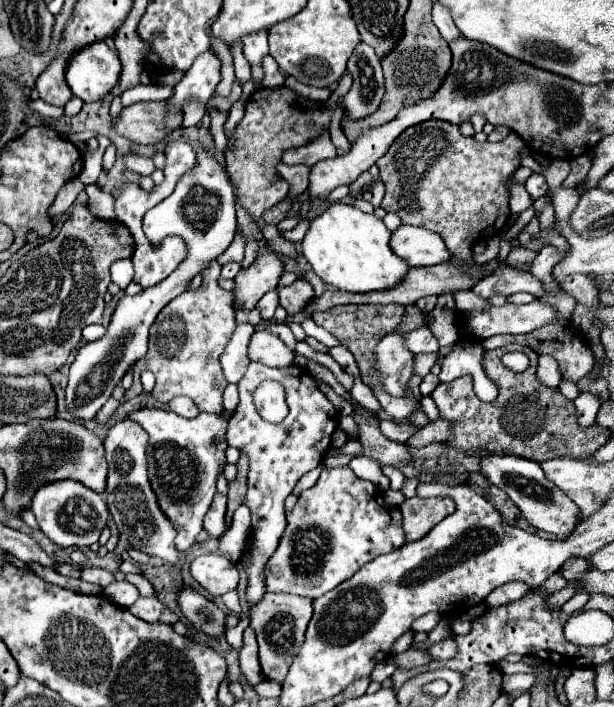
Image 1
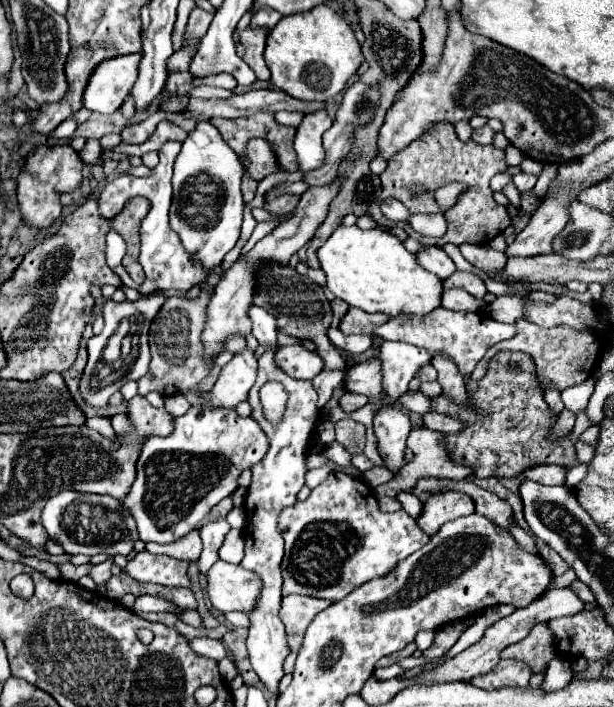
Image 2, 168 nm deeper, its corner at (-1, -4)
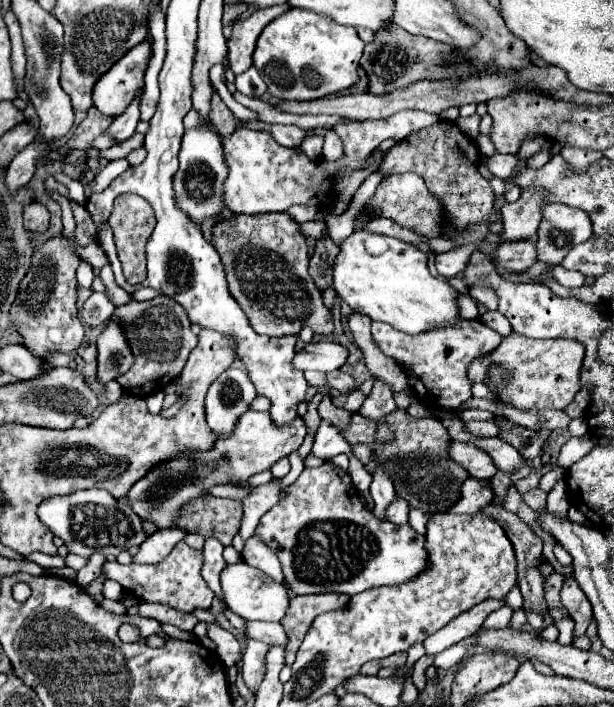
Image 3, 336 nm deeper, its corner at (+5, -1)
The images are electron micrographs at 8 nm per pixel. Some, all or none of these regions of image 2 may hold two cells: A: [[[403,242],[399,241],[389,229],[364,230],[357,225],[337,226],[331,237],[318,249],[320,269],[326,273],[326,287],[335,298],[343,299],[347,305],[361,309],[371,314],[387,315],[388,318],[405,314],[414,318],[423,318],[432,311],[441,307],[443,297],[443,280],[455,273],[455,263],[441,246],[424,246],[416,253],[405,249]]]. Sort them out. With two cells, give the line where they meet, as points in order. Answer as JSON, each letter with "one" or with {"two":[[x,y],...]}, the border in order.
{"A":{"two":[[416,254],[416,260],[425,269],[433,272],[442,280]]}}

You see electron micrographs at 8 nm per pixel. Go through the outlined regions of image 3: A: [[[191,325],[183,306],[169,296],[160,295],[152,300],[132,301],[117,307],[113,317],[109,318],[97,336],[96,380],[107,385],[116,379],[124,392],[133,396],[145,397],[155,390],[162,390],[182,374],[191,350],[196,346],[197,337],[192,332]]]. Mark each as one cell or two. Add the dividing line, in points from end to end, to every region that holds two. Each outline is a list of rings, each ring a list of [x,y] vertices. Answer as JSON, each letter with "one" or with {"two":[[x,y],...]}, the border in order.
{"A":{"two":[[113,317],[122,325],[123,335],[134,358],[130,368],[115,378]]}}

